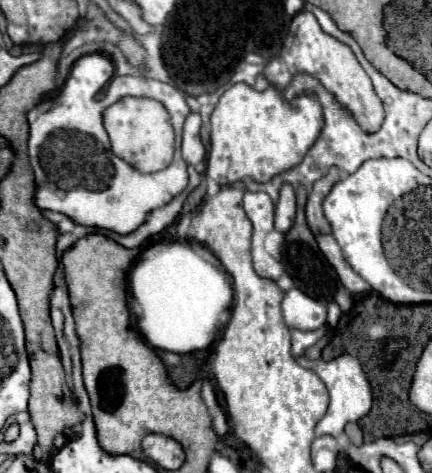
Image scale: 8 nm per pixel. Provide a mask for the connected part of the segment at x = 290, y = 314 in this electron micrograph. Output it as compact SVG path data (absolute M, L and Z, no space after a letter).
M292 287L284 293L282 317L288 327L312 331L326 323L326 305Z

